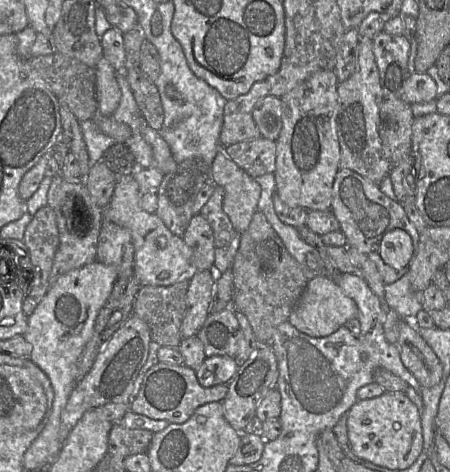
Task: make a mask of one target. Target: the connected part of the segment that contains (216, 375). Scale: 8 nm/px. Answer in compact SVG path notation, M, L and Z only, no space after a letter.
M213 356L204 360L195 370L198 382L209 388L220 384L228 384L238 369L238 361L228 356Z

